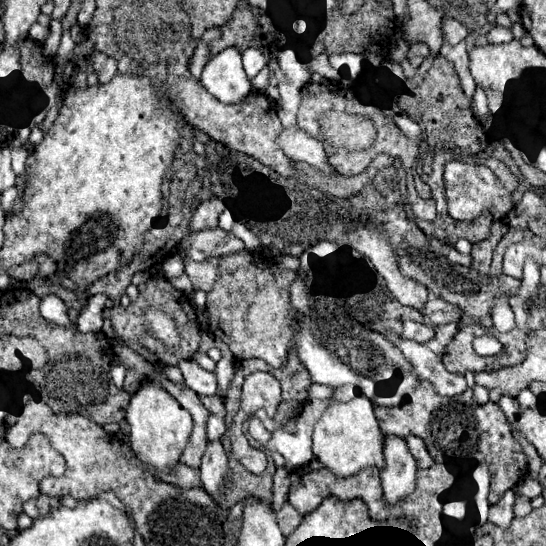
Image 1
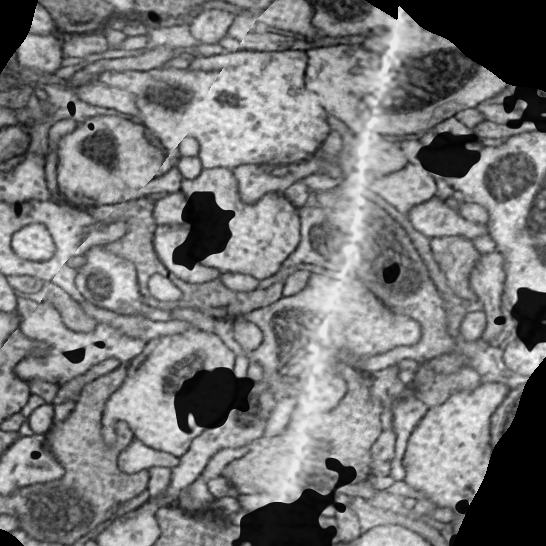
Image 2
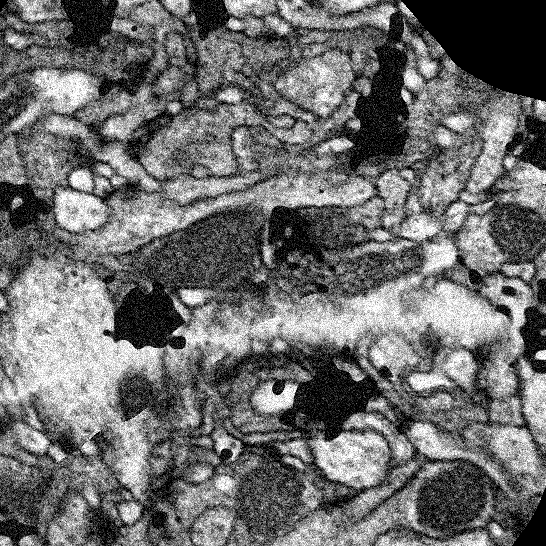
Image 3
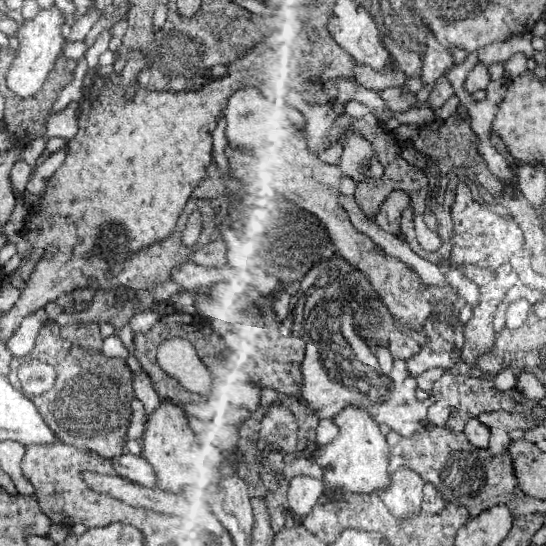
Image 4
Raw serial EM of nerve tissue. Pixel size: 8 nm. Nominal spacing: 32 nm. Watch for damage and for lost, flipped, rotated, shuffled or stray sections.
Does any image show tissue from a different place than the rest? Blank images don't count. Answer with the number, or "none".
2

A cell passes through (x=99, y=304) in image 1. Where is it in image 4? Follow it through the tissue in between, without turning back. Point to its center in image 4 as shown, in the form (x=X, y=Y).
(x=113, y=347)

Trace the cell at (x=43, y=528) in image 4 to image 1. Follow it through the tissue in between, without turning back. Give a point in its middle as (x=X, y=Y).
(x=5, y=479)

